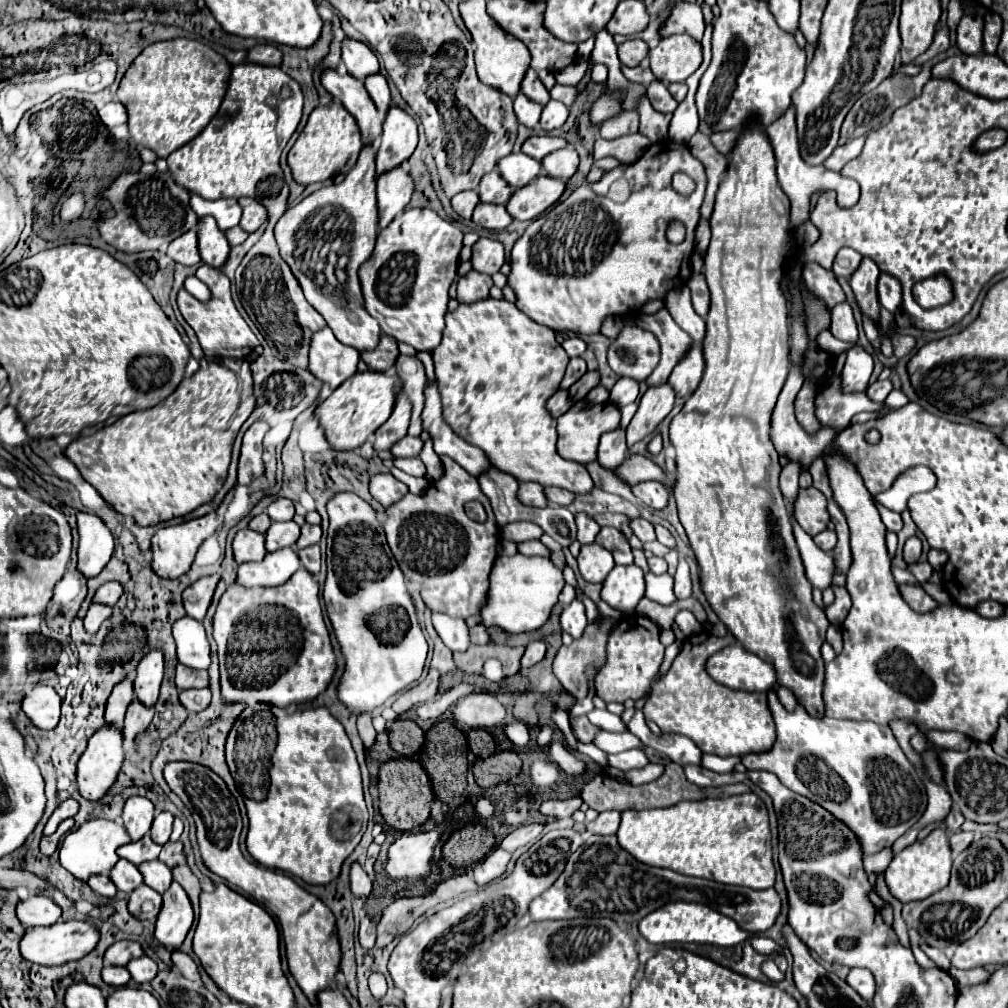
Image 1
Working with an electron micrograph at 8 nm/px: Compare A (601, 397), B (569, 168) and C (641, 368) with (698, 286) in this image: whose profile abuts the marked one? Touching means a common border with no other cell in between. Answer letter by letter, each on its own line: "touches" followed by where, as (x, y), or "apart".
A: apart
B: apart
C: apart

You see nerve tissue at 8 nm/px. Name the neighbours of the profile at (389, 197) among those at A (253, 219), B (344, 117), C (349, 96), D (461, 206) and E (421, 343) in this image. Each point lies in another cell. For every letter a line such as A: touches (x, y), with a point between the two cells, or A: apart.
A: apart
B: apart
C: apart
D: apart
E: touches (393, 219)

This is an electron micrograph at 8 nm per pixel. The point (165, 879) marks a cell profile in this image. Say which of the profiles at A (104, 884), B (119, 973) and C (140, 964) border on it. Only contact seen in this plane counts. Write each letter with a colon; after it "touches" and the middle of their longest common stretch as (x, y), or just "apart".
A: apart
B: apart
C: apart

